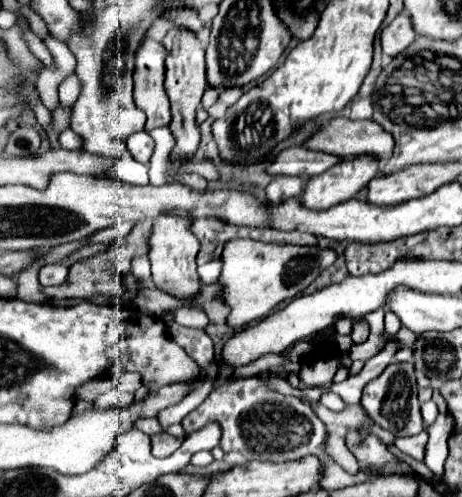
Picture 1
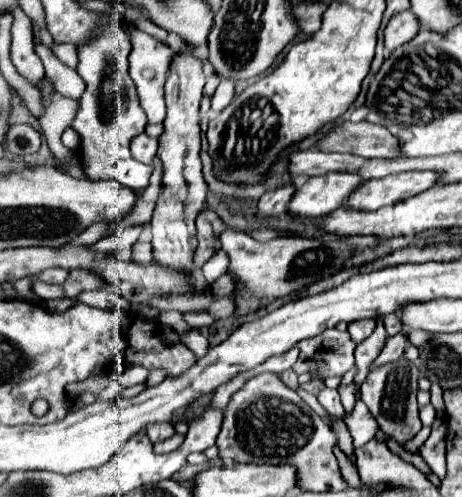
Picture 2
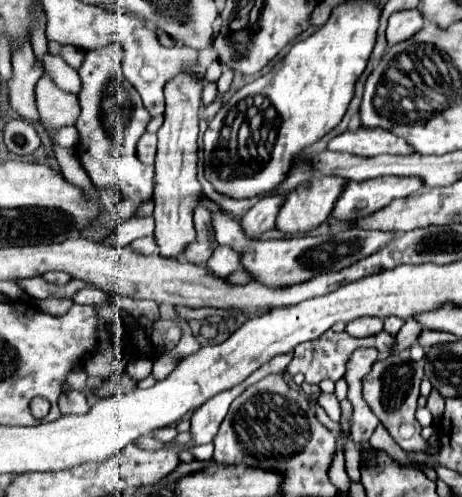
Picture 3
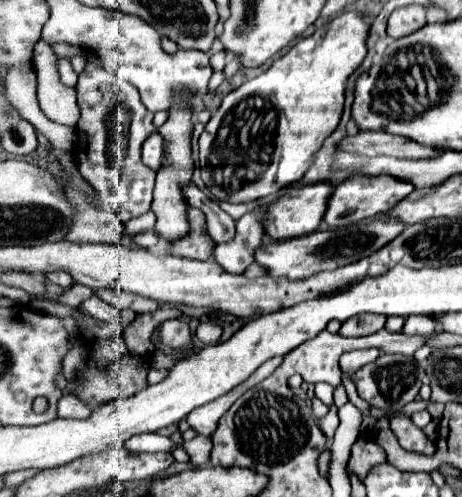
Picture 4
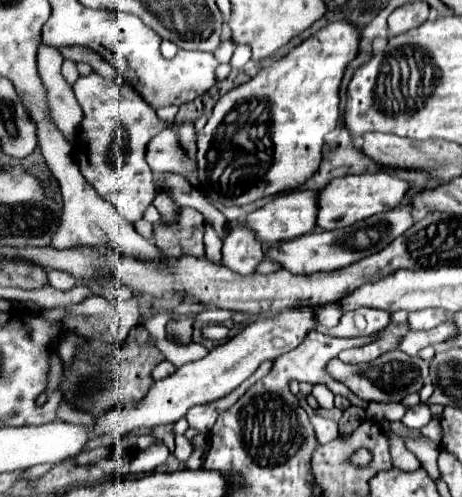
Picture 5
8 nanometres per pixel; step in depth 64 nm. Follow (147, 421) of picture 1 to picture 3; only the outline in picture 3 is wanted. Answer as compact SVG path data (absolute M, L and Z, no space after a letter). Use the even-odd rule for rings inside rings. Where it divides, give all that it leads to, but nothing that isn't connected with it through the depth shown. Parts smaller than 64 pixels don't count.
M166 426L166 428L156 428L154 430L154 438L160 442L172 442L176 438L178 430L174 426Z

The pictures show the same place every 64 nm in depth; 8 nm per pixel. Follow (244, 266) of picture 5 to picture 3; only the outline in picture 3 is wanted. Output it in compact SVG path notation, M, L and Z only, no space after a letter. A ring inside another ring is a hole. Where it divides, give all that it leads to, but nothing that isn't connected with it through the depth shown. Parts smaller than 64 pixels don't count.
M266 194L262 200L244 214L242 228L248 236L260 238L266 230L272 230L276 226L276 216L286 200L286 194ZM218 246L206 266L212 270L214 276L224 278L230 272L240 268L240 256L232 248L228 248L228 246Z

